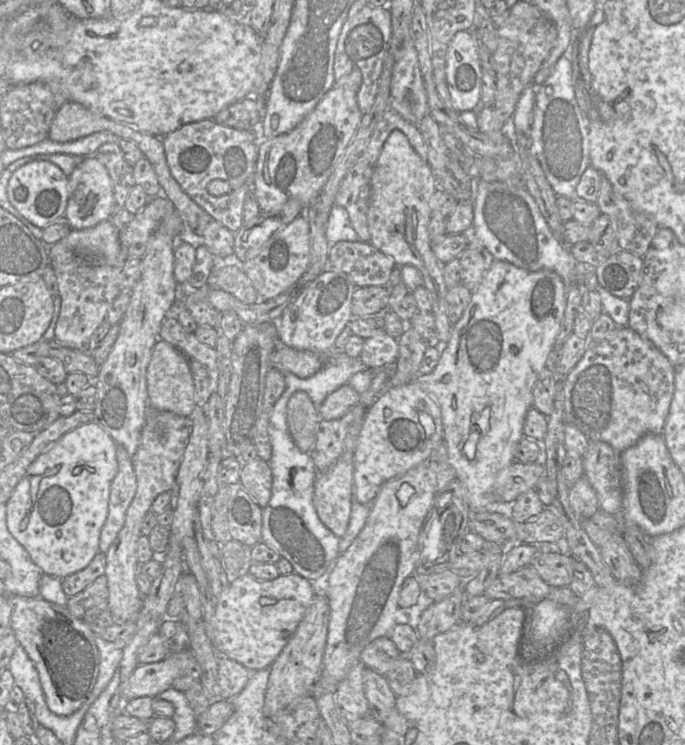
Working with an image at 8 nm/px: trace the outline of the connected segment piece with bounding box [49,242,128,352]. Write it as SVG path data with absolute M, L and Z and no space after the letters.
M60 242L50 246L49 257L61 297L54 339L65 347L88 352L92 334L105 320L113 301L124 290L123 265L128 259L128 249L121 242L115 266L92 265Z

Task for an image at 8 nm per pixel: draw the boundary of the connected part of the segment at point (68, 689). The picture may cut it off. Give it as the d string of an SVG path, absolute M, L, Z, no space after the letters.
M7 595L12 608L11 630L33 662L45 701L58 716L75 713L91 694L99 673L100 656L92 630L66 607L39 597Z

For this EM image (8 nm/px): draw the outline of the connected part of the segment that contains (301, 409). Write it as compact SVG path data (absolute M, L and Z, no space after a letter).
M296 391L287 403L286 420L289 434L295 445L309 453L316 441L320 421L317 408L304 391Z

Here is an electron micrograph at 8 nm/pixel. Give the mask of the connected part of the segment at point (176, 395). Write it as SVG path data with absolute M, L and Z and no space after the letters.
M159 339L147 367L147 392L150 405L159 411L168 411L189 417L196 407L194 381L185 355L171 344Z

